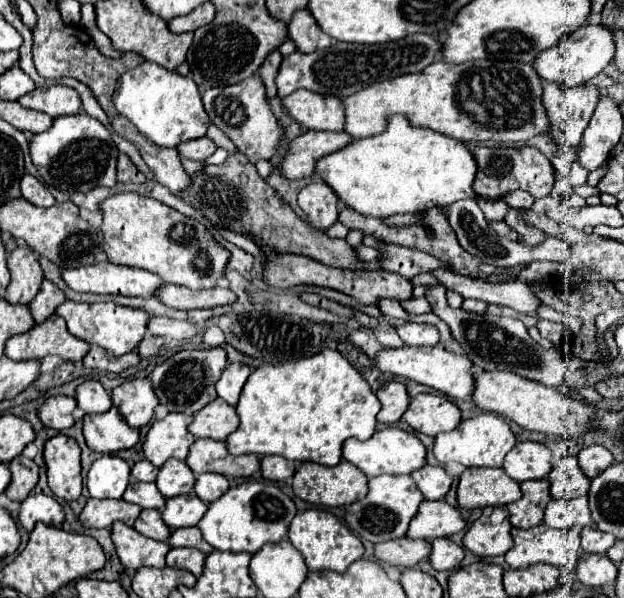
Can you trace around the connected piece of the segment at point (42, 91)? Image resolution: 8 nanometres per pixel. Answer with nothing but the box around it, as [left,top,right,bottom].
[18,85,82,117]

